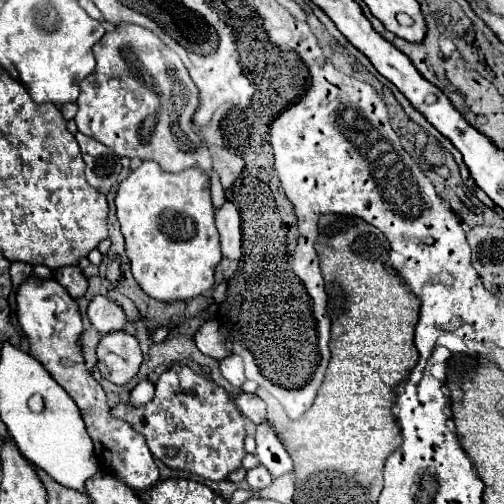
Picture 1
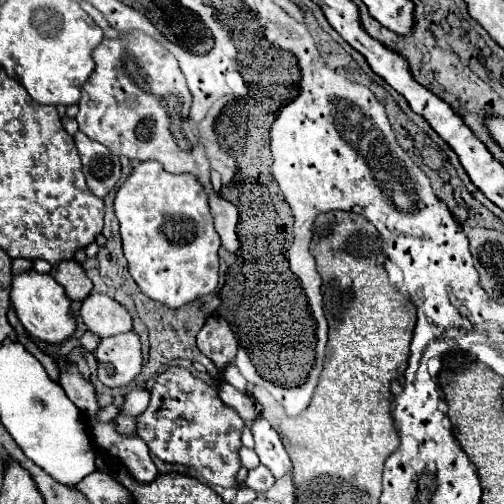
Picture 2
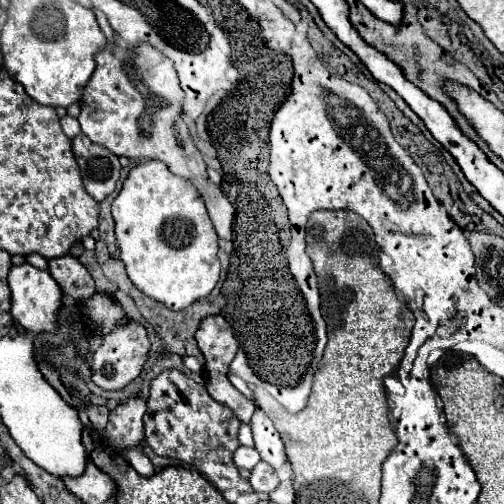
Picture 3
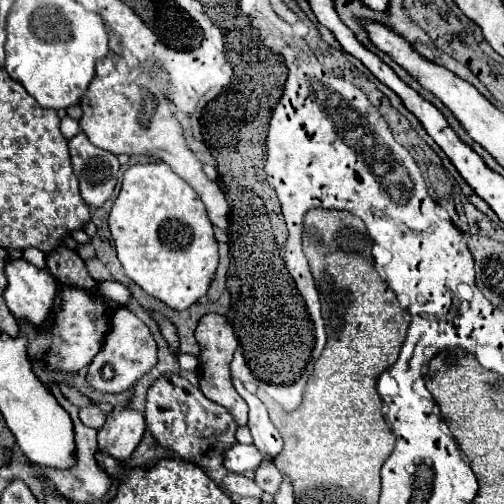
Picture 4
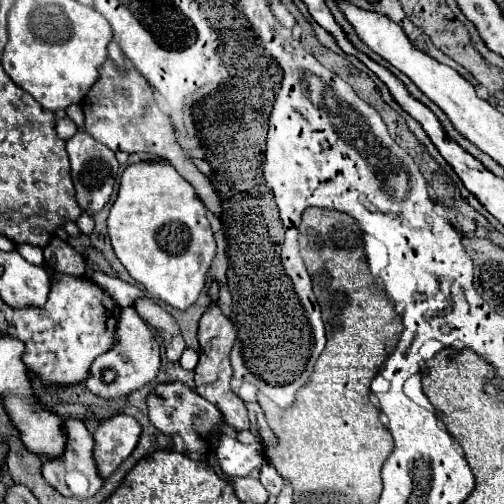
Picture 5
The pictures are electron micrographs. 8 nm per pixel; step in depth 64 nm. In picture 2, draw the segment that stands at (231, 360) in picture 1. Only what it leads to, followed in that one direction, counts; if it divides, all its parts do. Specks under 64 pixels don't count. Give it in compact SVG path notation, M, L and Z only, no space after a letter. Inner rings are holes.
M230 362L230 364L224 366L222 376L224 376L224 380L226 380L228 384L232 384L232 386L236 386L238 390L246 392L246 380L244 380L244 376L238 372L238 368L236 368L234 362Z

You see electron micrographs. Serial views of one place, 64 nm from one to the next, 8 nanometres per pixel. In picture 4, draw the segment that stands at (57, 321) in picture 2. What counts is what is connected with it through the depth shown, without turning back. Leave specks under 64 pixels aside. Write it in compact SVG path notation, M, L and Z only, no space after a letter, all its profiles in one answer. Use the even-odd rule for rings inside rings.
M22 258L8 260L6 278L8 278L8 286L4 292L4 300L10 308L10 312L16 316L16 320L24 320L28 324L40 326L48 318L50 310L54 308L54 298L58 294L58 282L52 278L52 274L48 270L40 270Z

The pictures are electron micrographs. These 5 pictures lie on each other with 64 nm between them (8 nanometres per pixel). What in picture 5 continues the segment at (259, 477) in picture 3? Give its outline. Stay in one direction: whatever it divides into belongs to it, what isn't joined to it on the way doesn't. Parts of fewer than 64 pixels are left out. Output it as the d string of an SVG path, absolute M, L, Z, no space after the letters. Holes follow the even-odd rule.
M264 460L262 468L260 468L260 484L262 484L262 486L268 490L268 494L272 494L272 496L278 496L280 490L282 490L282 486L284 486L282 476L276 472L276 468L274 468L268 460Z

